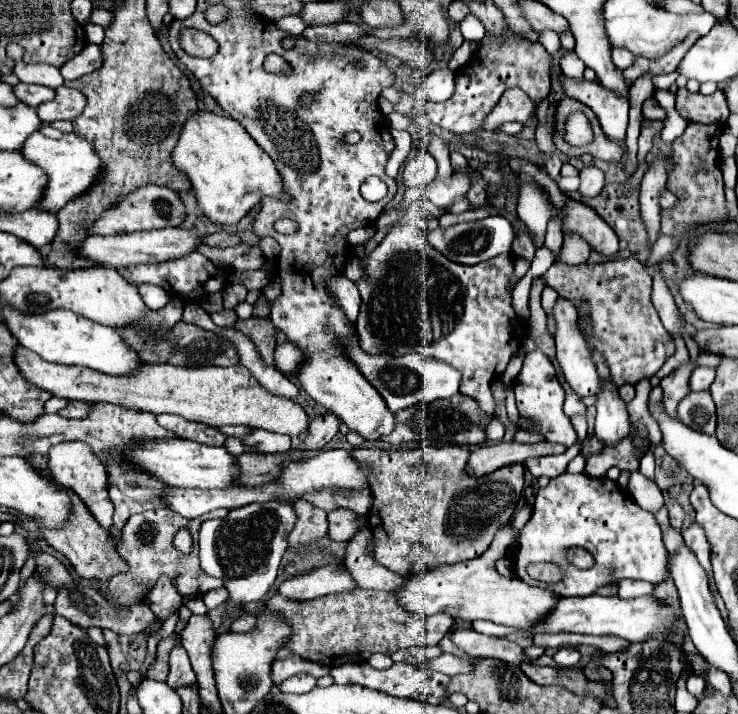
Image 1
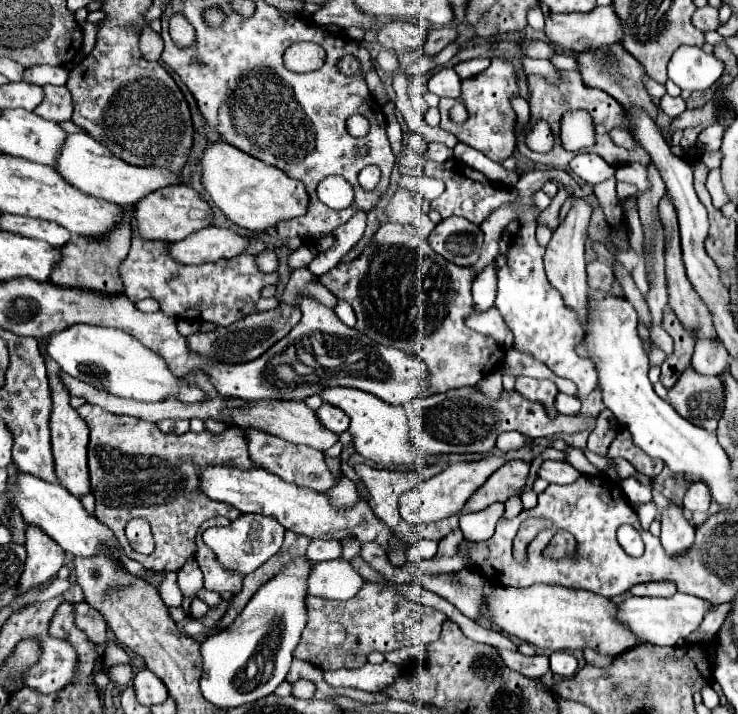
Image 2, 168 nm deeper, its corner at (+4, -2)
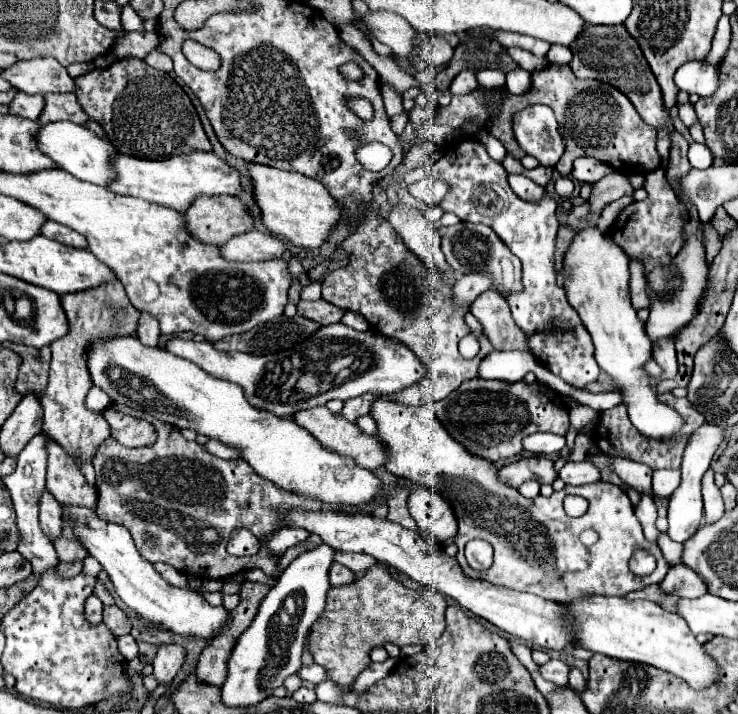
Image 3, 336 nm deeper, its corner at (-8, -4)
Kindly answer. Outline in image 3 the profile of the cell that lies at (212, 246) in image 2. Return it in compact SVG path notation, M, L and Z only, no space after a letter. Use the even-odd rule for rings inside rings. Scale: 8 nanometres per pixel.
M258 230L234 236L224 246L220 246L224 258L252 262L252 260L274 260L282 258L286 244L272 234L264 234Z

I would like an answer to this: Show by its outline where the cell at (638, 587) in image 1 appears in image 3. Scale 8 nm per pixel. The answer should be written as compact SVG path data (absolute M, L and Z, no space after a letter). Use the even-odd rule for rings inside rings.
M686 564L672 566L660 586L664 592L674 594L678 598L696 598L708 592L704 580L696 572L692 572L692 568L688 568Z

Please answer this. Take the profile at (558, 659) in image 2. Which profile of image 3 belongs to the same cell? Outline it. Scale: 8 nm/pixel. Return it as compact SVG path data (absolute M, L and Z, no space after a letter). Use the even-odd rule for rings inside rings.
M572 666L572 670L570 670L570 688L572 688L574 692L582 694L586 686L588 686L588 684L586 684L586 678L582 676L582 672L580 672L578 668L574 668L574 666Z

